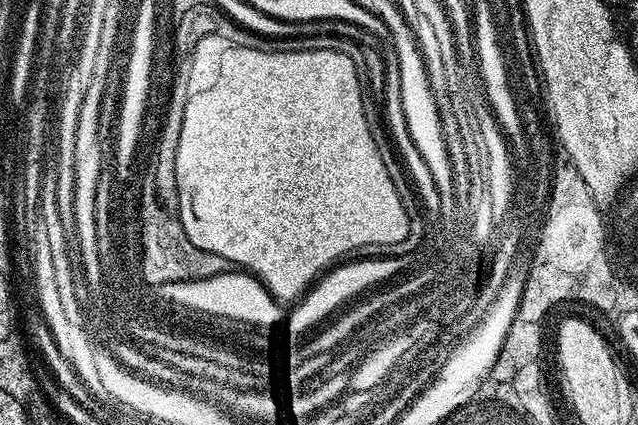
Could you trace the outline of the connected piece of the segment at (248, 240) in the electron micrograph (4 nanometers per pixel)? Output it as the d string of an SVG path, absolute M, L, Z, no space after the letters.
M214 38L207 44L202 45L197 53L195 61L196 69L192 71L192 78L188 82L188 92L184 95L183 119L181 120L181 128L179 132L179 143L176 152L176 184L179 193L179 219L185 228L185 236L189 240L193 240L193 244L197 244L197 248L201 248L205 252L217 252L217 256L225 256L236 267L242 268L244 271L250 272L271 291L271 295L280 303L291 304L296 301L330 267L332 264L338 263L350 250L359 250L370 248L377 245L378 242L396 243L401 240L402 236L410 232L410 221L407 219L407 212L404 206L404 199L401 197L400 187L393 184L393 180L389 180L389 172L385 172L385 164L381 164L381 156L377 152L377 144L373 144L373 136L369 132L369 124L365 120L365 112L361 104L361 88L357 80L357 72L353 68L353 60L347 54L341 53L339 50L330 48L322 48L319 51L299 51L293 52L290 48L274 48L275 50L266 50L266 48L247 48L231 43L228 39Z

